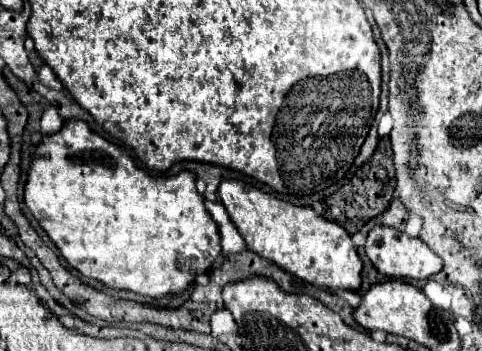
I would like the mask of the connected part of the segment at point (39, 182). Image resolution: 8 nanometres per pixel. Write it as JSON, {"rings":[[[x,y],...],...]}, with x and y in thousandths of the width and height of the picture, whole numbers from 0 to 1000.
{"rings":[[[141,342],[129,353],[129,365],[112,382],[100,382],[83,399],[83,410],[75,416],[75,450],[66,450],[62,479],[58,479],[58,513],[50,530],[50,581],[62,598],[62,610],[79,627],[79,638],[91,650],[91,661],[100,667],[100,678],[116,695],[116,707],[124,712],[124,724],[141,741],[141,752],[149,764],[158,764],[170,786],[178,792],[195,792],[228,821],[245,821],[245,826],[274,826],[282,838],[295,843],[311,843],[311,849],[328,849],[340,838],[361,838],[382,826],[398,798],[407,775],[432,775],[432,764],[440,758],[444,735],[452,724],[461,724],[456,707],[456,672],[452,672],[452,644],[440,627],[440,615],[427,604],[423,593],[423,564],[411,553],[407,541],[407,501],[398,490],[373,490],[365,501],[340,507],[340,501],[311,501],[303,484],[286,479],[278,467],[278,456],[241,410],[224,405],[220,393],[195,382],[183,353],[174,342]]]}

